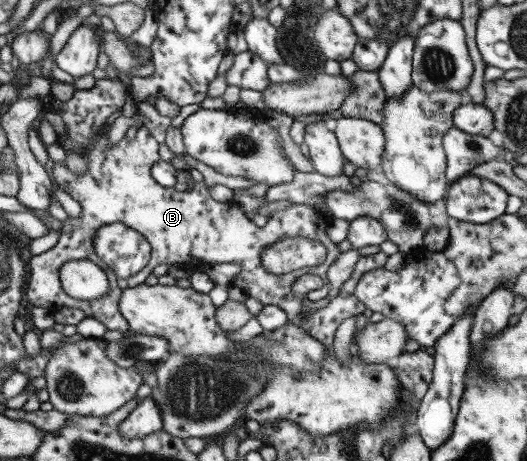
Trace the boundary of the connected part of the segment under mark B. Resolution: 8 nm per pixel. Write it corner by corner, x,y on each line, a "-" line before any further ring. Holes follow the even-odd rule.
141,126
136,130
136,133
131,139
127,139
124,136
116,144
113,144
111,148
108,148
107,128
103,128
102,132
94,138
93,142
88,146
88,149
85,150
83,157
84,160
87,161
87,170
85,170
83,174
73,174
73,172
70,172
66,168
50,167
50,175
53,184
55,187
61,188
62,191
69,194
73,200
79,203
79,206
81,206
81,214
79,214
79,217
71,217
62,222
57,242
51,248
45,249
43,253
30,255
26,260
28,277
24,280
25,284
22,290
24,303
32,305
33,307
43,308
49,313
61,307
77,308
83,310
85,317
93,317
99,320
99,322
102,322
108,330
118,330
122,332
123,335
128,334
128,322
123,318
119,309
117,309
117,301
119,301
119,294
122,291
117,287
117,277
115,273
98,258
92,247
93,235
97,228
105,226
106,224
121,223
141,234
150,246
150,257
149,260
147,260
147,264
145,264
139,272
126,277
127,287
135,287
143,283
145,278
152,273
153,268
158,264
174,264
187,267
192,258
196,258
204,267
219,263
237,263
240,266
240,270
235,274
231,285
239,288
239,290
248,297
259,301
259,304
262,306
273,305
281,308
281,310
285,311
286,317
291,324
295,327
300,326
304,328
311,338
319,341
324,346
329,346
331,344
334,339
335,329
340,325
342,320
357,316
366,309
354,296
355,285
365,272
386,266
387,255
378,251
368,256
360,256
358,261
354,264
349,278
339,287
337,296
328,303
325,308
321,308
320,310
308,310
304,313
304,309
299,306
299,302
293,298
293,293
290,288
293,281
302,274
317,274
317,276
321,276
321,274
327,270
327,267
337,258
339,251
336,248
336,244
326,233
328,226
330,226
331,217
327,216
327,214
314,211
310,206
291,203
287,208
281,210
281,212
273,211
273,214
269,213
269,222
266,222
259,228
248,219
248,214
244,213
233,200
217,202
211,198
208,190
205,188
205,184
201,181
193,182
193,187
190,191
175,191
173,187
167,188
157,184
153,180
153,177
149,175
149,171
151,171
153,165
160,162
158,145
154,136
149,134
149,131
145,127
-
294,236
310,238
311,240
320,242
326,248
325,260
315,268
315,272
311,272
309,267
299,268
286,274
271,274
267,272
261,266
260,252
262,248
265,245
270,245
278,241
280,238
-
70,260
90,260
103,270
109,285
107,294
103,294
101,299
93,299
93,301
78,300
69,297
61,288
58,270
64,262
69,262

